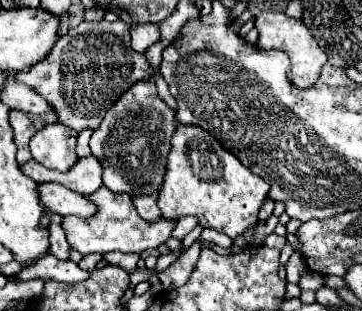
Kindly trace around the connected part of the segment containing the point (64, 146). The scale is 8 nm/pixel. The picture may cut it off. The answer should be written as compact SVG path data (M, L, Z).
M60 122L46 124L30 140L30 150L34 160L46 166L48 170L58 170L58 172L70 170L78 160L74 152L76 136L78 132L66 128Z

